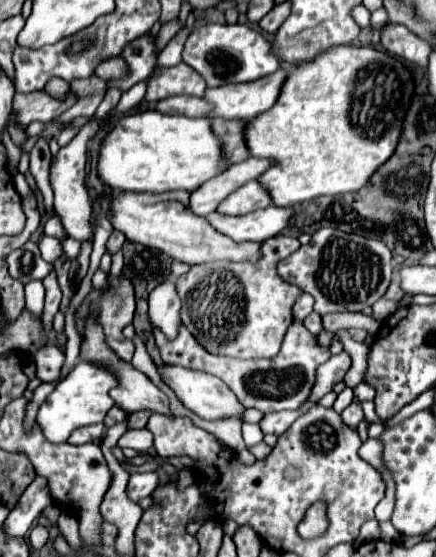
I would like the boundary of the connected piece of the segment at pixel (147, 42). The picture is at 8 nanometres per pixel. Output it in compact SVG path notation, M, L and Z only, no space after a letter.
M144 36L140 40L134 40L132 44L128 44L128 48L122 52L122 56L130 64L130 74L124 80L108 82L108 86L118 86L122 90L128 90L136 82L140 82L140 80L144 80L144 78L148 78L152 74L154 64L156 64L154 38L152 36Z

